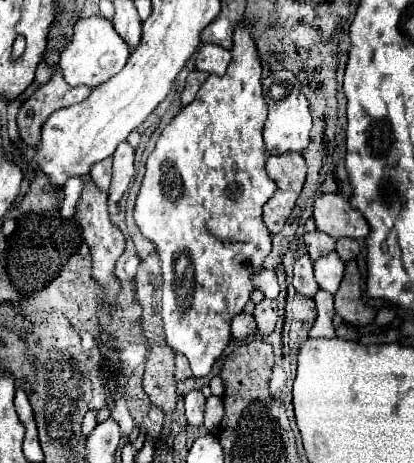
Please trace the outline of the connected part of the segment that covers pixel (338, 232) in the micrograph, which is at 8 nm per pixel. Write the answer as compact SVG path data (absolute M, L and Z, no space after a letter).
M320 194L316 198L314 222L320 232L330 234L332 238L348 236L362 240L370 232L366 218L340 194Z

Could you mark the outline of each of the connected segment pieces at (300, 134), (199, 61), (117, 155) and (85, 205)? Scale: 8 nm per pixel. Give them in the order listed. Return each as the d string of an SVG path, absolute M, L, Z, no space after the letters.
M272 72L268 78L262 80L262 94L268 104L268 116L264 124L264 142L270 154L286 154L286 152L302 152L310 142L310 104L300 90L300 82L294 78L292 72Z
M202 44L196 56L196 68L222 76L230 64L230 52L216 44Z
M122 142L114 152L114 174L110 184L110 202L120 202L134 176L134 148Z
M86 180L84 182L84 188L82 188L82 194L80 194L80 200L76 204L76 214L74 214L74 220L80 224L82 228L82 236L84 240L88 242L90 246L90 256L92 256L92 262L94 262L94 278L100 282L100 286L104 288L106 292L106 298L108 302L112 302L114 296L118 296L120 292L120 282L116 280L114 276L114 264L116 260L120 258L120 254L124 252L124 236L122 232L110 222L108 218L108 194L102 192L92 180Z

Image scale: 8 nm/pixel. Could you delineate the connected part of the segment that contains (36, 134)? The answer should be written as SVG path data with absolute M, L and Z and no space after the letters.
M56 72L44 86L40 86L18 112L18 132L26 144L36 146L40 140L40 128L54 110L82 102L90 94L90 88L72 88L64 82L62 74Z

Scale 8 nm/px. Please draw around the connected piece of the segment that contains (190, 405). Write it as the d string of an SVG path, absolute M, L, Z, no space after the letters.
M192 390L184 396L184 408L186 408L186 418L188 418L190 426L202 426L204 404L206 404L206 396L198 390Z

